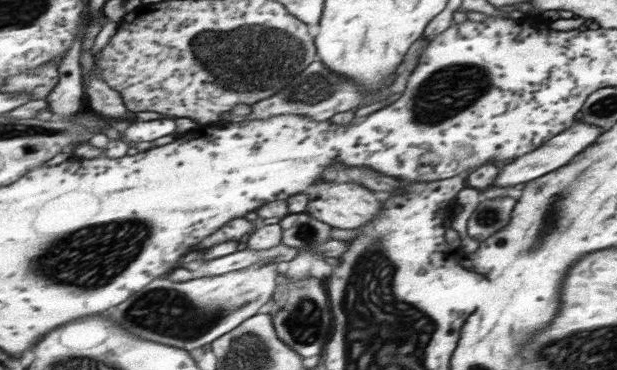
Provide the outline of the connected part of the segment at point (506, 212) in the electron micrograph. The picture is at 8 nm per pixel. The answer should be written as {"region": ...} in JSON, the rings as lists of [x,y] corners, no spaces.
{"region":[[[513,197],[483,201],[469,221],[469,235],[483,237],[483,239],[475,239],[479,243],[486,240],[485,237],[491,237],[509,225],[515,205],[517,205],[517,200]]]}

